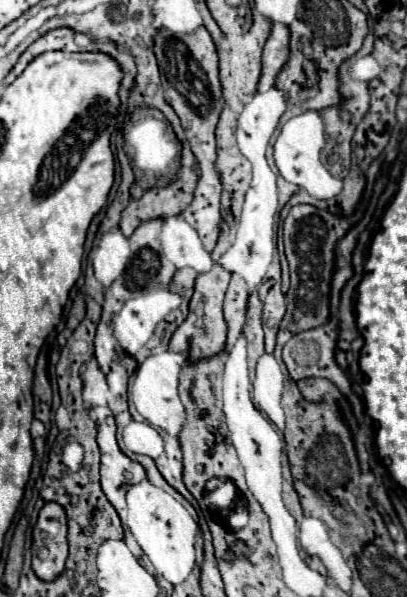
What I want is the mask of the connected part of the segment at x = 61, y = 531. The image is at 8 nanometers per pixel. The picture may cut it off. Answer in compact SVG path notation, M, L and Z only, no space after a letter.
M47 503L33 529L33 571L43 581L53 581L65 569L67 517L61 505Z

